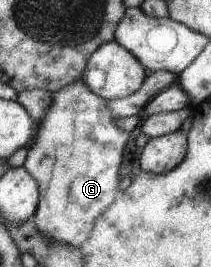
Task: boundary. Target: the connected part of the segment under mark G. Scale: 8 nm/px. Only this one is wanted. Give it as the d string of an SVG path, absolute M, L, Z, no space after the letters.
M82 79L64 85L50 94L50 98L49 108L38 121L35 142L26 148L26 158L22 165L38 182L38 205L31 220L47 240L79 248L89 237L93 219L115 197L119 183L119 163L129 135L115 126L113 120L117 115L110 112L107 101L93 93Z

